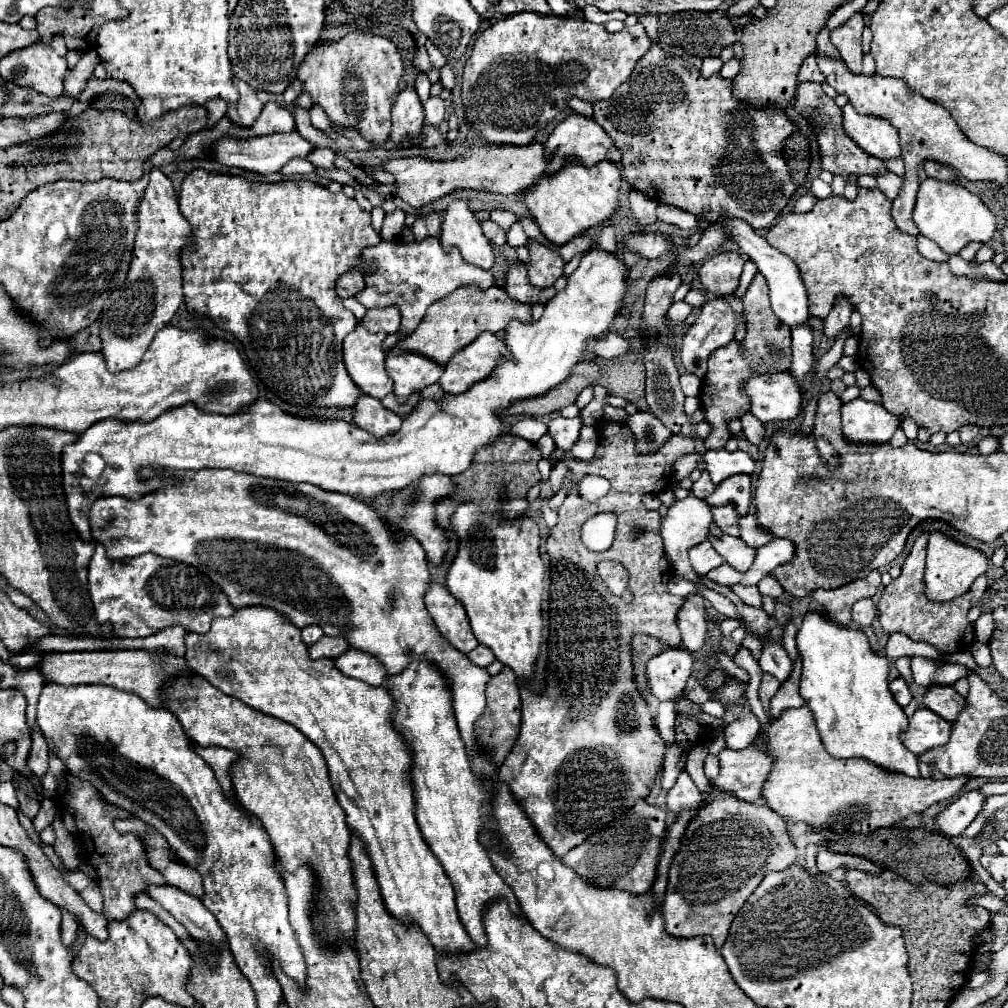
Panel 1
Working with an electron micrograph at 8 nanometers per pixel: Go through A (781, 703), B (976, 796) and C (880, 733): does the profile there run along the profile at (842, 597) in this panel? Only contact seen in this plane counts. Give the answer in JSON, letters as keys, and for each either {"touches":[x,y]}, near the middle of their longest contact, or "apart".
{"A":"apart","B":"apart","C":{"touches":[828,618]}}

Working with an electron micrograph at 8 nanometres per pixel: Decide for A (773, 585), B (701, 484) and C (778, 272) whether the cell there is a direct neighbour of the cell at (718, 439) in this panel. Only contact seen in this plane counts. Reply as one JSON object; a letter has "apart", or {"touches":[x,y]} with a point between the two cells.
{"A":"apart","B":"apart","C":{"touches":[769,301]}}

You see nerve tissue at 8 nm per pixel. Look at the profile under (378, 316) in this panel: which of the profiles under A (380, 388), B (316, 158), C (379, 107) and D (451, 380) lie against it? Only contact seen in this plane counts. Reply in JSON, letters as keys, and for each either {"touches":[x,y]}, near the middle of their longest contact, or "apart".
{"A":{"touches":[370,331]},"B":"apart","C":"apart","D":"apart"}

